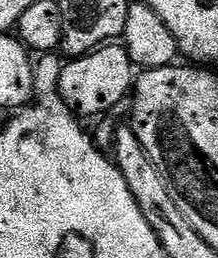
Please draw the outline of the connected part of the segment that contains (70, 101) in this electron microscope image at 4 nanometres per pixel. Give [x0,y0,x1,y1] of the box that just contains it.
[59,45,135,117]

